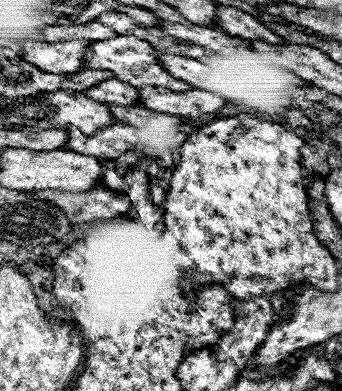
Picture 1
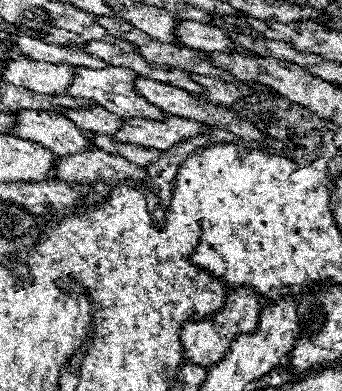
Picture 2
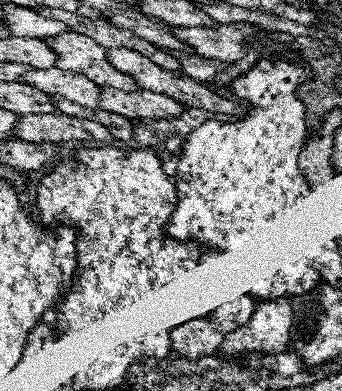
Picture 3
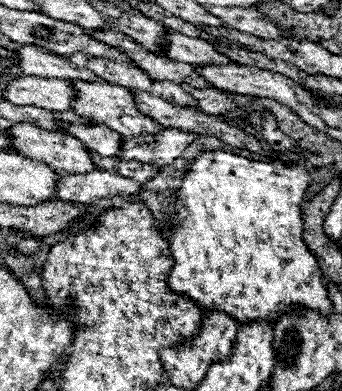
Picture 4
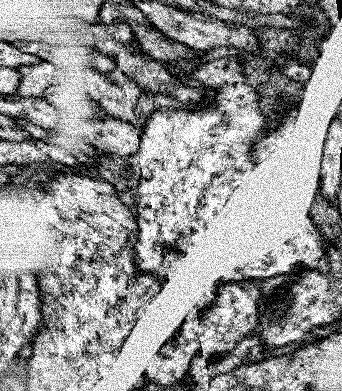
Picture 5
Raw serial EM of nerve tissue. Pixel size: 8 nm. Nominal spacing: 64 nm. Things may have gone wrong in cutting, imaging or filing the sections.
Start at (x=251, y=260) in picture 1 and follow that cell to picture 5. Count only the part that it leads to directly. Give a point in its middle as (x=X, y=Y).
(x=189, y=188)

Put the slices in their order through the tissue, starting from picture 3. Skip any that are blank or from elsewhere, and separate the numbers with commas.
3, 5, 4, 2, 1

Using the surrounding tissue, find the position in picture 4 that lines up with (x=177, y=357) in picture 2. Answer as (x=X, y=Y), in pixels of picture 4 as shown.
(x=159, y=387)

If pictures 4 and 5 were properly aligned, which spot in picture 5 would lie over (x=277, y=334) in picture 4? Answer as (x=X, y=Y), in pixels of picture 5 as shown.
(x=262, y=297)

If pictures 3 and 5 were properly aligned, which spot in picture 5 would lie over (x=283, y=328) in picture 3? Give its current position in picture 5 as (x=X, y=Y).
(x=252, y=303)

